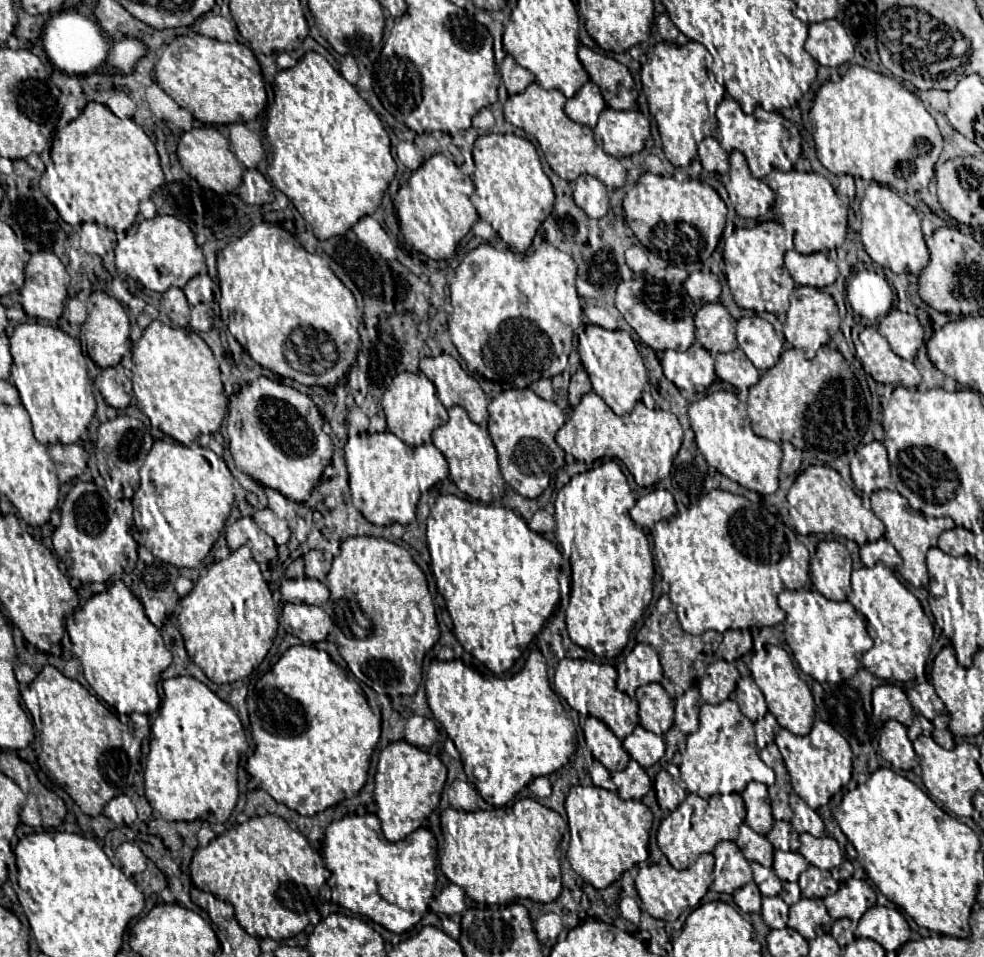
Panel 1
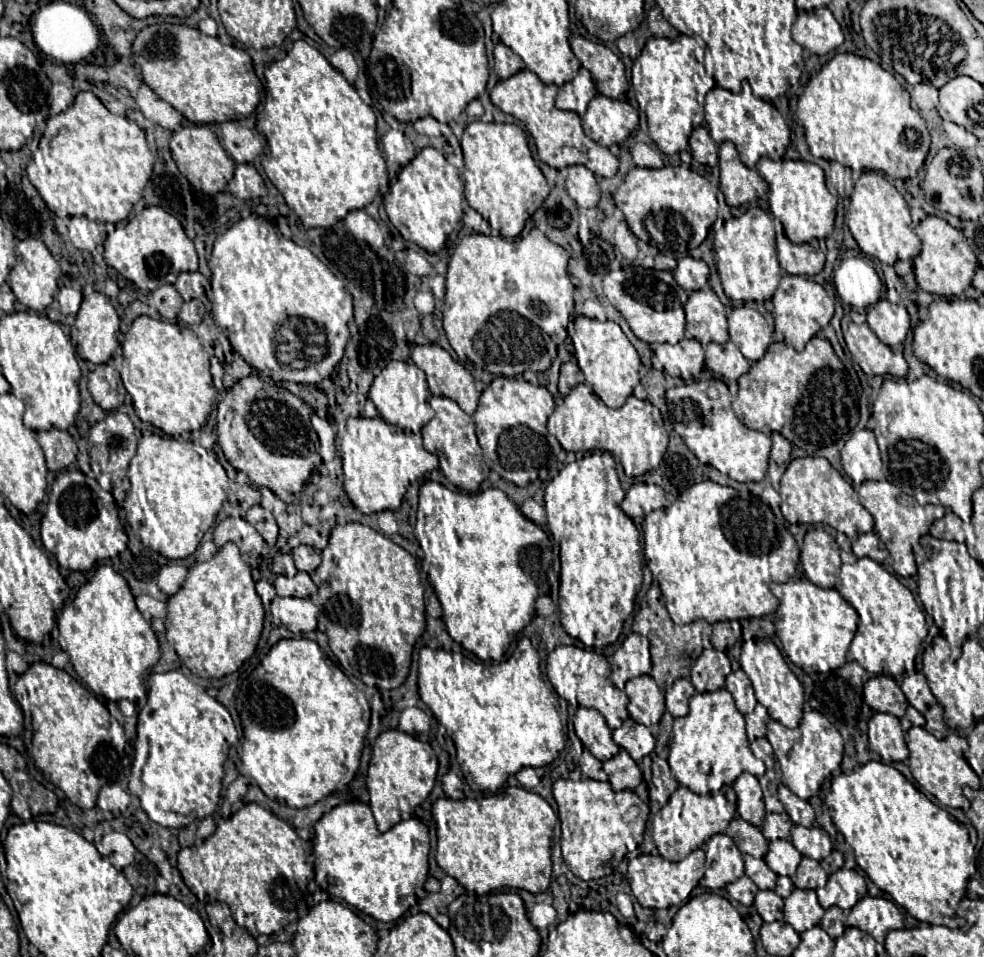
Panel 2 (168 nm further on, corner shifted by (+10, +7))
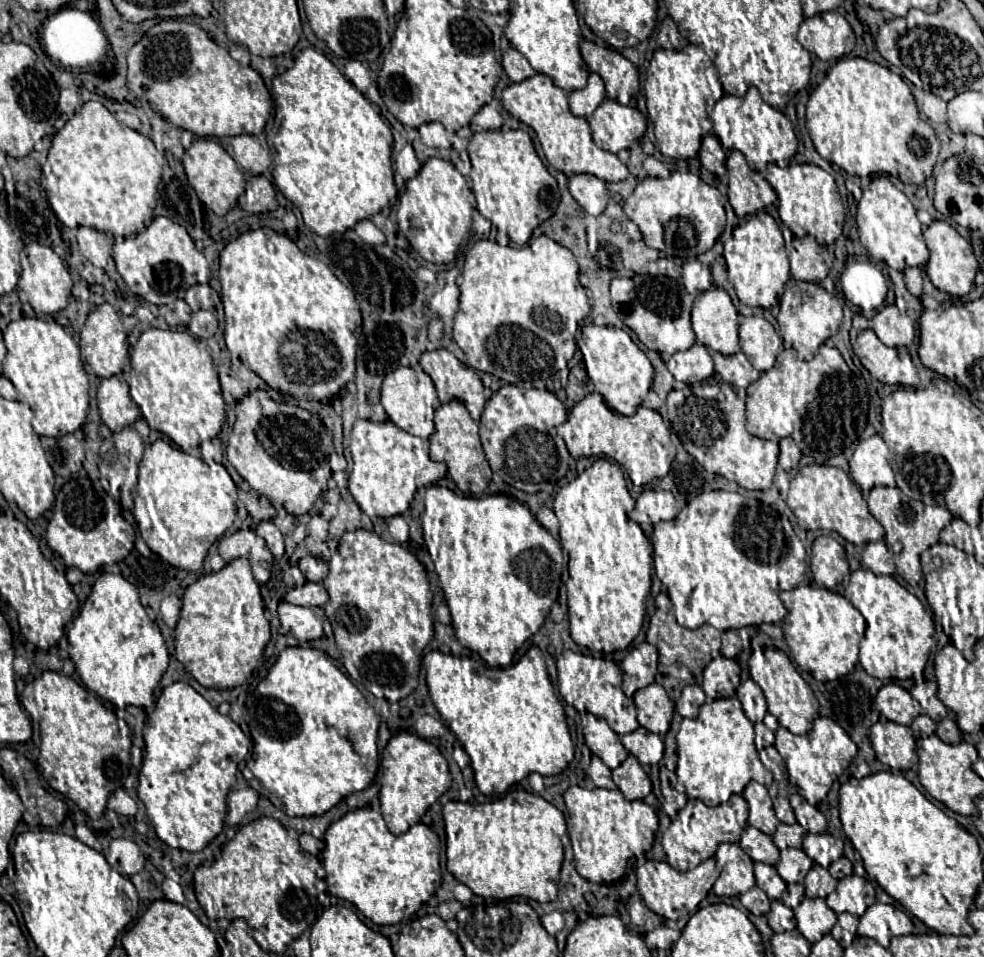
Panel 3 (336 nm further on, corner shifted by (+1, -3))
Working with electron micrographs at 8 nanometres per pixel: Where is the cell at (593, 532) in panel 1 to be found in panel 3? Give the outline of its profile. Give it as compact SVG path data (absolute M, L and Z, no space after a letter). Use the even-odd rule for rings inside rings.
M599 458L597 462L593 462L593 466L589 466L581 476L577 476L575 480L571 480L567 486L563 486L557 496L555 496L553 511L559 518L559 540L563 550L567 550L569 554L568 571L569 579L566 582L566 589L568 595L568 613L567 618L571 622L571 638L579 644L579 646L585 646L589 648L591 652L617 652L617 650L625 650L633 638L639 634L641 626L643 626L643 618L645 618L645 604L647 604L647 596L649 596L649 590L651 590L651 564L653 564L653 546L651 542L647 540L647 536L643 534L643 530L639 528L637 522L633 522L629 516L627 516L627 510L633 510L635 506L635 500L629 496L627 492L627 486L625 486L625 476L623 476L623 470L617 462L609 462L605 458Z

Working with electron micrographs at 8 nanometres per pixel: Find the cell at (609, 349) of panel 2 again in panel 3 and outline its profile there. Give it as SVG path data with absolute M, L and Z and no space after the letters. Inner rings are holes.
M587 324L578 330L576 339L577 348L583 352L587 374L595 384L597 392L605 398L611 410L623 416L633 416L653 382L653 366L645 352L631 340L627 332L619 328Z

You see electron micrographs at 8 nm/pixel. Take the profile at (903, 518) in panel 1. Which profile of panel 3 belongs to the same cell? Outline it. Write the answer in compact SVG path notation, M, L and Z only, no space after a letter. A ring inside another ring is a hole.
M885 486L873 488L867 502L869 502L869 512L885 528L885 544L893 552L897 574L911 586L919 584L923 578L923 572L919 566L919 554L939 542L939 532L953 520L953 516L949 514L949 510L941 506L925 506L923 502L907 498L901 490L885 488Z

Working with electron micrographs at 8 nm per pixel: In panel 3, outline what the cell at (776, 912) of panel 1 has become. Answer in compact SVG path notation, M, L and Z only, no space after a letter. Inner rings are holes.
M781 900L771 902L767 920L769 920L769 926L773 928L773 932L787 932L787 930L795 930L795 926L797 926L793 910L789 906L785 906Z

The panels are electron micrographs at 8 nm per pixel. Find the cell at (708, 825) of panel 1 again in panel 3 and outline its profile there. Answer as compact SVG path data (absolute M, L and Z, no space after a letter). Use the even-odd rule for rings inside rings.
M731 796L727 804L719 804L715 808L705 806L701 800L689 798L687 806L679 810L677 818L663 832L663 850L667 854L667 862L675 870L691 870L703 860L711 858L717 852L717 846L723 842L739 842L741 832L747 826L747 802L741 796Z

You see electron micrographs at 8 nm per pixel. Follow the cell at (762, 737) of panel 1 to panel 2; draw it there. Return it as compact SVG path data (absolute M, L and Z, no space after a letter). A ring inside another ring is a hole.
M759 703L751 713L745 716L746 733L750 742L766 736L769 720L768 711Z

